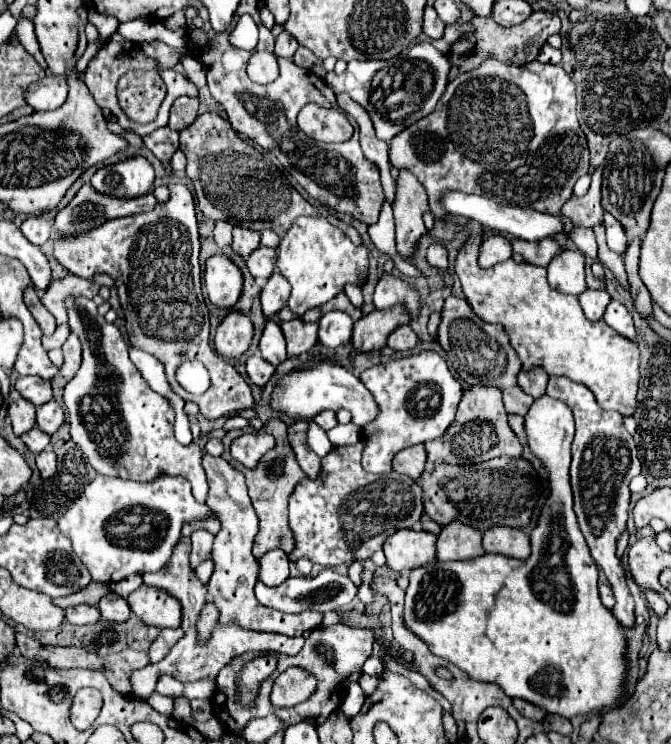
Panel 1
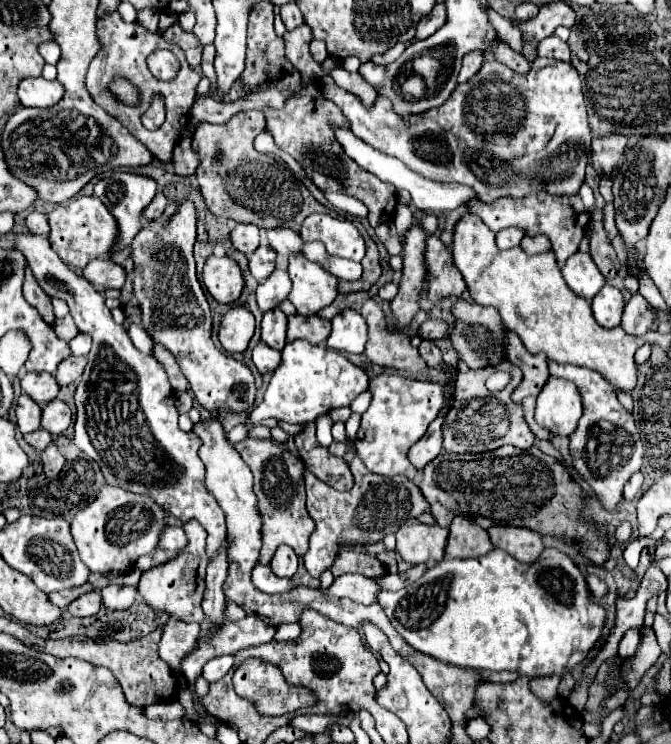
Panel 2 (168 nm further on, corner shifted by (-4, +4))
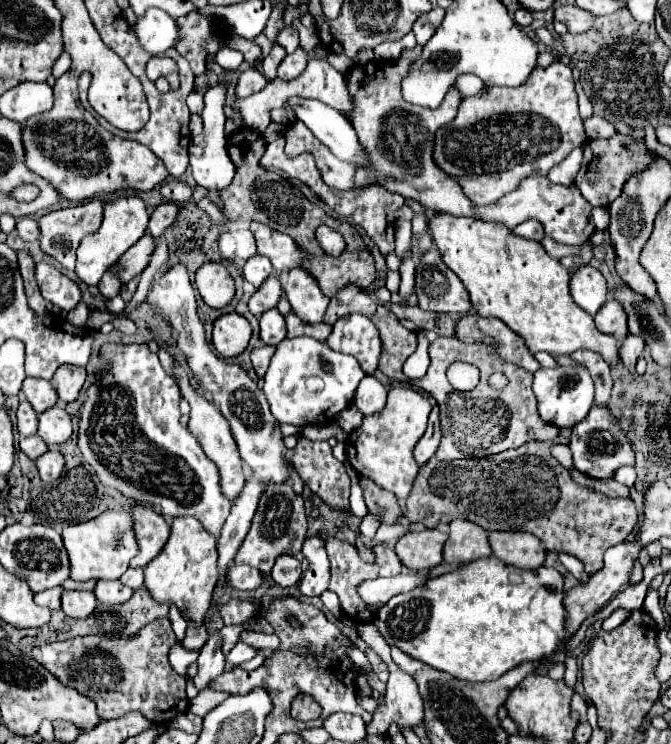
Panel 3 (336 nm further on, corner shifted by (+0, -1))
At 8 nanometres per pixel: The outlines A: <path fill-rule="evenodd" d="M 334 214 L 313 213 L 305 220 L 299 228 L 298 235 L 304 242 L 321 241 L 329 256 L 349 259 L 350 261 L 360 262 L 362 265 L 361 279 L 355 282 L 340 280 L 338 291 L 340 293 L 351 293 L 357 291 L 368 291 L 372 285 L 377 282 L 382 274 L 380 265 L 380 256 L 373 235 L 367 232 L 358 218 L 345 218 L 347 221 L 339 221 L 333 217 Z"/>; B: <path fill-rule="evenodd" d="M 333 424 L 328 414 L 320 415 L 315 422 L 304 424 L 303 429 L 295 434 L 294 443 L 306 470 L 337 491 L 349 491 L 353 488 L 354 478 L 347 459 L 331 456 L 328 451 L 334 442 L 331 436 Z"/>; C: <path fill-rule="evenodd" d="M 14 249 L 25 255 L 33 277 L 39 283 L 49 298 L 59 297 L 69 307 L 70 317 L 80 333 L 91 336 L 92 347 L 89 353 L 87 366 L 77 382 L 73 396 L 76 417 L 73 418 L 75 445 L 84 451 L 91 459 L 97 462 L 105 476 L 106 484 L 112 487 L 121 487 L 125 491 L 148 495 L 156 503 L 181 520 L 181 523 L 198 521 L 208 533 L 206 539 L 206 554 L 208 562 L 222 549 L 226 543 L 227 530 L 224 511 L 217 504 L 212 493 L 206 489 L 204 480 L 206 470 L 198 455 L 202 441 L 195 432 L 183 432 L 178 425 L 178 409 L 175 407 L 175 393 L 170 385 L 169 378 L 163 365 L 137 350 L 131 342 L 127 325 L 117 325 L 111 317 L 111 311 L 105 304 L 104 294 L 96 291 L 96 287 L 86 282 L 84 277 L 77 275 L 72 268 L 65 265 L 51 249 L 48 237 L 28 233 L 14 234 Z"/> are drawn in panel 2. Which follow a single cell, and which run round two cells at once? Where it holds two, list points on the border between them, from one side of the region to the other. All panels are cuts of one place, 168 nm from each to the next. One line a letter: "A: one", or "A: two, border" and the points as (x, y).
A: two, border (351, 218), (365, 244), (365, 253), (360, 262)
B: two, border (315, 422), (315, 437), (327, 448)
C: one

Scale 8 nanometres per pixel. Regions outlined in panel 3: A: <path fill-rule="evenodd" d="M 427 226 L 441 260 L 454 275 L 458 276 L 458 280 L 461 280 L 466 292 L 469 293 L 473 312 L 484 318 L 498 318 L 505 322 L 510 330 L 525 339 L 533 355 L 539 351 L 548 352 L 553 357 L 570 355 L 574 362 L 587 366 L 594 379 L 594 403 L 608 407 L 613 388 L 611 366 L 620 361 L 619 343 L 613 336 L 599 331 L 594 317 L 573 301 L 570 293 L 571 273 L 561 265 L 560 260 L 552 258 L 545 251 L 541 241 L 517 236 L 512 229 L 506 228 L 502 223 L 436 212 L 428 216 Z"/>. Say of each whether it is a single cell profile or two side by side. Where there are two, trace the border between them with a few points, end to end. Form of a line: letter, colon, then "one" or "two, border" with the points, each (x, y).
A: two, border (569, 354), (579, 348), (591, 349), (611, 365)

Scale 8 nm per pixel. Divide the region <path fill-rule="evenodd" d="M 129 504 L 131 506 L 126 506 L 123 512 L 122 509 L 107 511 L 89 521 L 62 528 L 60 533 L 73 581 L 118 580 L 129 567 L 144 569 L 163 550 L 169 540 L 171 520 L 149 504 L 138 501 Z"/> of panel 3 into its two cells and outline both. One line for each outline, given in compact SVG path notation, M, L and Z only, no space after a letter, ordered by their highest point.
M138 501L129 502L126 509L132 517L138 551L130 561L130 568L143 568L163 550L170 536L171 520L163 517L155 507Z
M127 509L121 511L107 511L89 521L62 528L60 533L69 557L70 577L73 581L115 581L128 570L131 559L137 554L138 545L132 528L132 517Z

